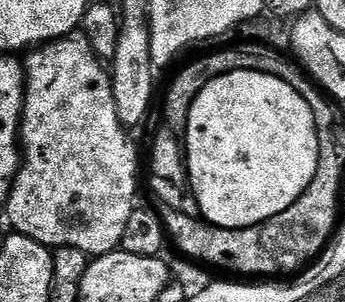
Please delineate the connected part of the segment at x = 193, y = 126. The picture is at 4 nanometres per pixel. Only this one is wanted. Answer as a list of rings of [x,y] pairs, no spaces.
[[[230,72],[217,78],[208,78],[204,82],[202,92],[194,100],[194,104],[188,113],[188,128],[186,131],[186,169],[188,181],[192,184],[192,190],[196,193],[196,205],[202,218],[211,226],[218,226],[222,229],[240,230],[257,226],[260,223],[286,212],[295,202],[303,199],[308,186],[314,180],[314,176],[320,169],[320,137],[316,135],[318,117],[312,111],[312,106],[287,82],[280,78],[279,73],[263,74],[262,72]]]

